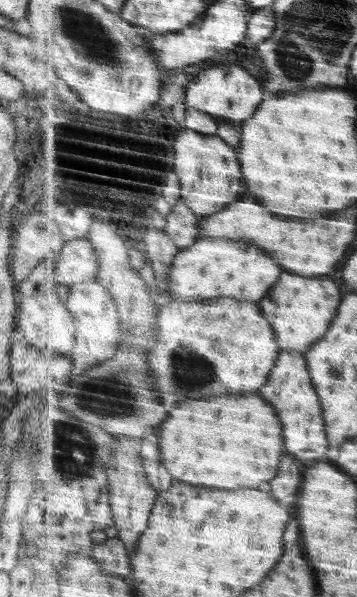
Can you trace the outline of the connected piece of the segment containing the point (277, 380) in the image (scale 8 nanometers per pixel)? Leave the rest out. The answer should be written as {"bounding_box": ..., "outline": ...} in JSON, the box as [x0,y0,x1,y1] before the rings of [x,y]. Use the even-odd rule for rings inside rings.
{"bounding_box":[258,351,330,462],"outline":[[[283,351],[275,366],[274,374],[258,392],[272,404],[281,415],[286,432],[288,454],[304,462],[322,462],[327,458],[330,441],[321,395],[317,393],[314,378],[309,371],[309,361],[302,351]]]}

